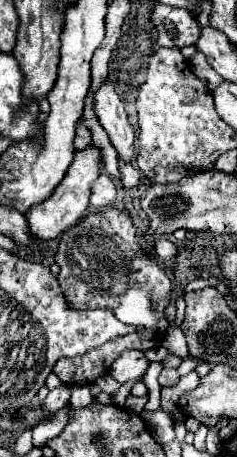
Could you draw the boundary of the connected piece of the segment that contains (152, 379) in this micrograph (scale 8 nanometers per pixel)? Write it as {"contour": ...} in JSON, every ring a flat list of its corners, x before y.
{"contour":[[160,361,151,362,144,375,143,381,148,388,149,397,142,414,144,419,146,416,146,411,153,412,160,408,161,386,158,383,158,377,162,369,163,365]]}

